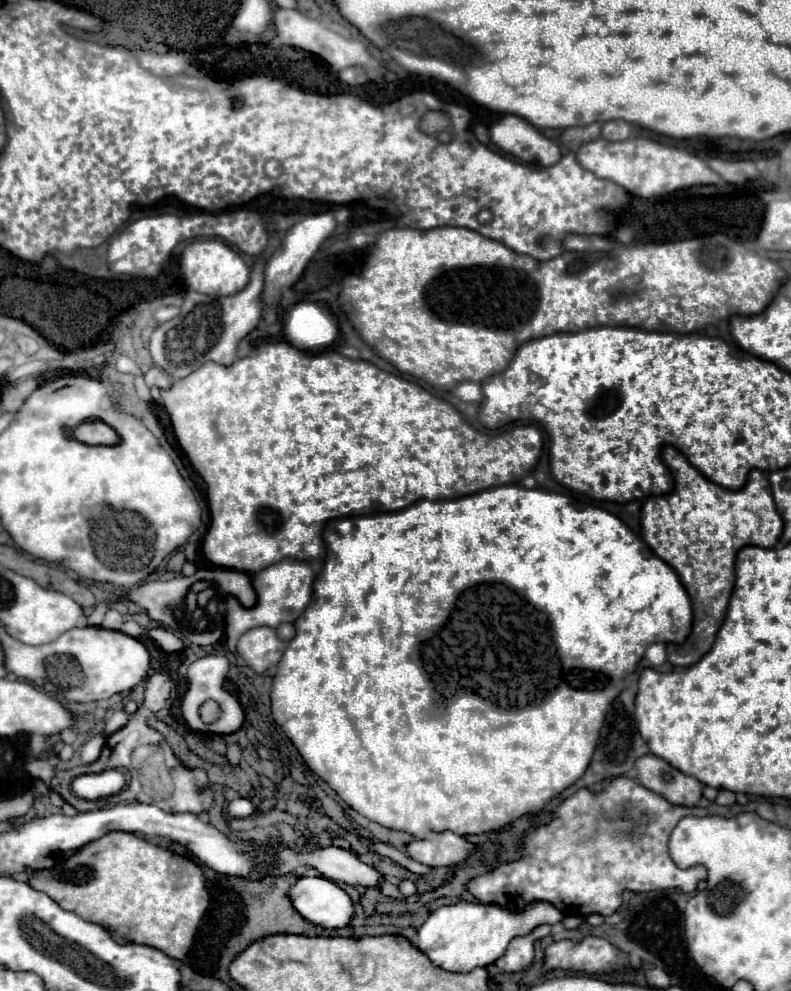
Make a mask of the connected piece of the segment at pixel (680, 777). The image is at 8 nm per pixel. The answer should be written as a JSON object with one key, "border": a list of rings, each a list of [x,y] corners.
{"border":[[[645,754],[645,758],[639,758],[635,762],[635,770],[637,780],[645,788],[665,796],[671,804],[695,806],[701,798],[703,784],[697,778],[679,772],[655,754]]]}

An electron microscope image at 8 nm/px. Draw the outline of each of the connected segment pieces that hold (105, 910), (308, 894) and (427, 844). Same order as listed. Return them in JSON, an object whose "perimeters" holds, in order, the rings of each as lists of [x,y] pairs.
{"perimeters":[[[[129,832],[105,834],[51,870],[33,872],[29,884],[39,892],[49,894],[49,898],[53,898],[61,908],[75,912],[89,922],[101,924],[111,932],[115,932],[119,926],[129,926],[131,942],[157,948],[175,960],[183,960],[187,956],[195,942],[201,918],[209,908],[209,890],[205,888],[205,876],[199,864]]],[[[299,878],[289,896],[305,920],[323,928],[343,928],[355,914],[349,894],[329,878]]],[[[431,832],[425,840],[411,840],[407,844],[409,856],[431,868],[461,864],[469,858],[473,850],[473,844],[453,832]]]]}

